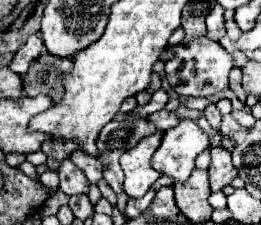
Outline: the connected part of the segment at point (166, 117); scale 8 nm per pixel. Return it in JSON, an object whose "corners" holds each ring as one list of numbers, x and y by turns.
{"corners":[[159,110,159,112,151,114,151,116,149,116,149,120,151,120,151,122,155,122,159,130,173,128,173,126,177,126,177,124,181,122,181,118,177,116,177,112,175,112,175,110]]}

